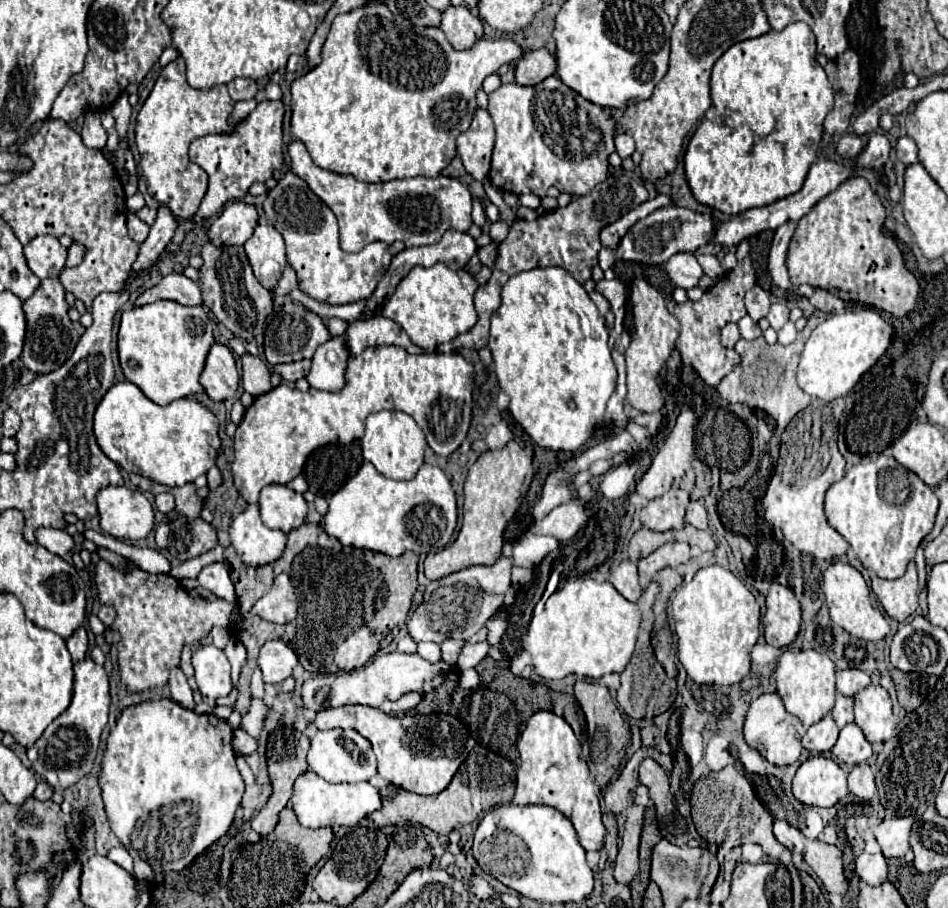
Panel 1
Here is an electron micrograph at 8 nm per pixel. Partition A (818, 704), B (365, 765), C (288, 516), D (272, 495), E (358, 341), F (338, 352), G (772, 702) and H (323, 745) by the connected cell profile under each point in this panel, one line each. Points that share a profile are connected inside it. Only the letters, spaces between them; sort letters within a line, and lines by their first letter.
A
B H
C D
E
F
G

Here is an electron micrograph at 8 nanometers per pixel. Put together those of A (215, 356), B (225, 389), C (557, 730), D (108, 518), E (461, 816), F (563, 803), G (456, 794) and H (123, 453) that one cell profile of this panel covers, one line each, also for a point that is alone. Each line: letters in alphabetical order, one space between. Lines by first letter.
A B
C F
D
E G
H

